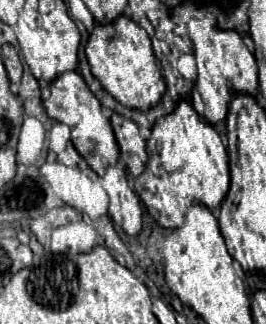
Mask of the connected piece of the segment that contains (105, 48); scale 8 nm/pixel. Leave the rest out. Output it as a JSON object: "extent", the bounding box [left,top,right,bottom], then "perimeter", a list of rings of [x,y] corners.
{"extent":[85,25,165,111],"perimeter":[[[97,25],[85,49],[89,65],[91,65],[91,73],[103,85],[103,89],[109,95],[113,95],[113,99],[117,99],[123,107],[137,109],[137,111],[149,111],[151,107],[159,103],[161,95],[165,93],[165,79],[159,73],[149,35],[143,29],[139,33],[139,25],[137,25],[133,31],[133,43],[131,43],[129,37],[105,39],[105,31],[107,31],[105,27]]]}

